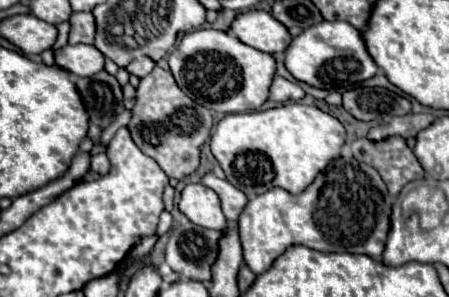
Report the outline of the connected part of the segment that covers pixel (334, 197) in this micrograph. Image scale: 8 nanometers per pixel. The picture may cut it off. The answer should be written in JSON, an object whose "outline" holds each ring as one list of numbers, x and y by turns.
{"outline":[[354,157,334,159,300,195,272,187,248,201,238,221,244,261,260,275,270,269,276,257,296,243,316,251,364,253,378,261,390,229,392,203,394,197,388,193,386,183,374,167]]}

